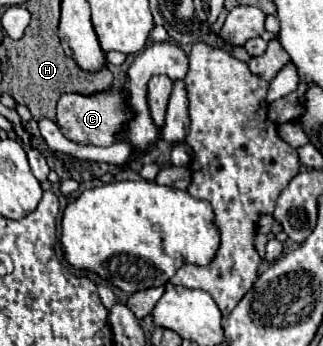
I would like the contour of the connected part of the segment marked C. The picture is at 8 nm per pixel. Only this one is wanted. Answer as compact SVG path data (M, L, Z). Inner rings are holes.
M105 89L91 95L81 93L63 93L57 101L57 125L59 131L73 143L79 145L99 145L109 147L125 137L127 123L133 121L135 113L127 105L127 89Z

